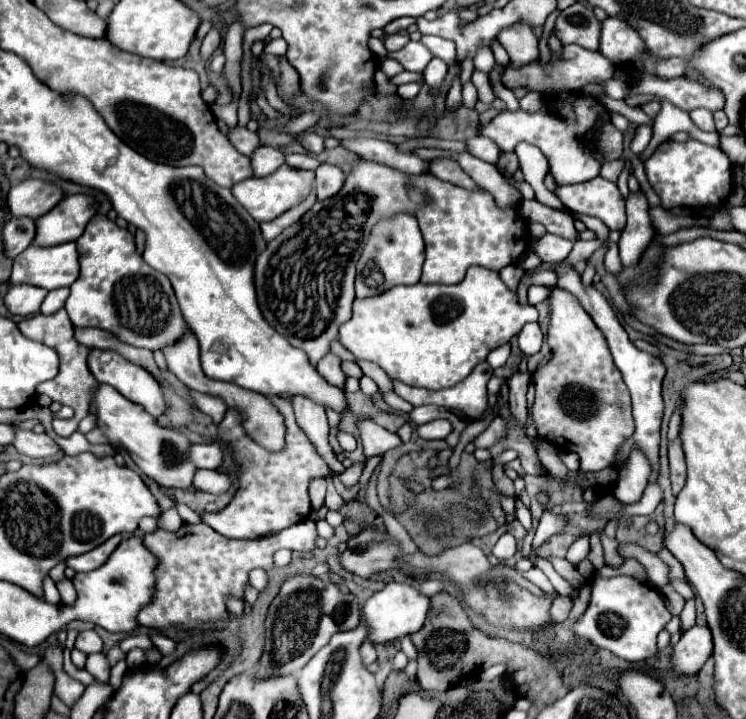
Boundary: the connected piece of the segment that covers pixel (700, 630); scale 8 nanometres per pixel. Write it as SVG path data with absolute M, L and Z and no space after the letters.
M694 625L684 631L674 645L670 667L676 675L696 675L706 659L712 655L712 635L708 627Z

